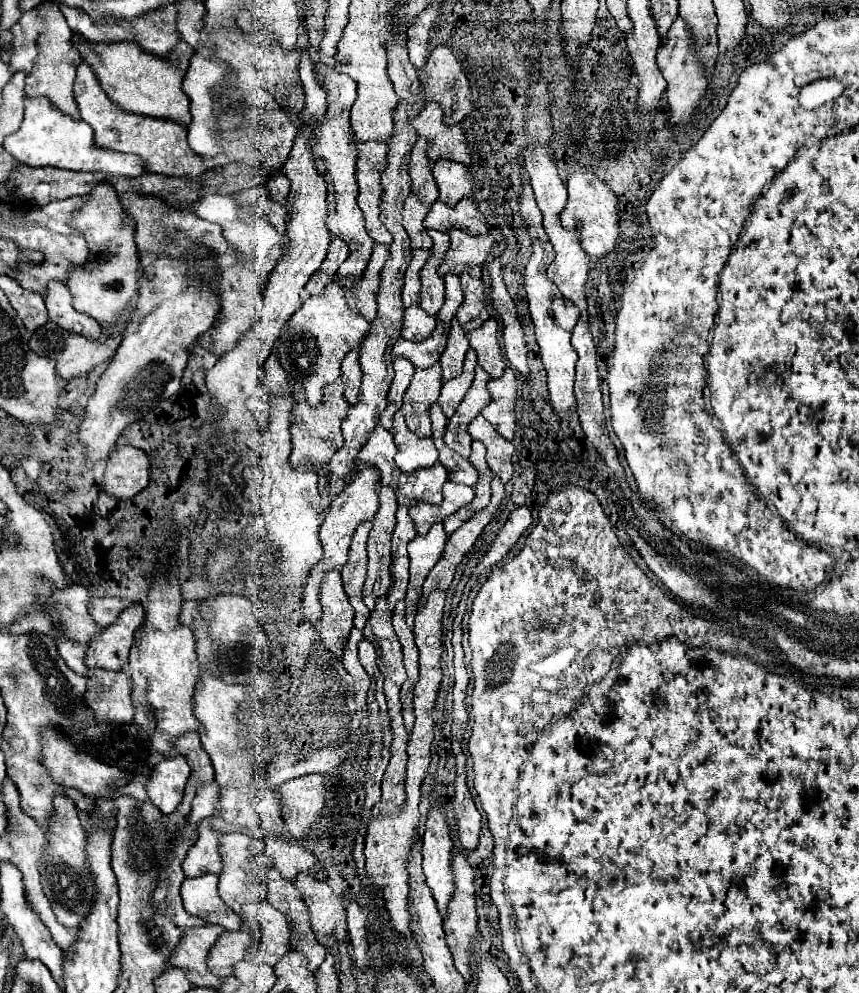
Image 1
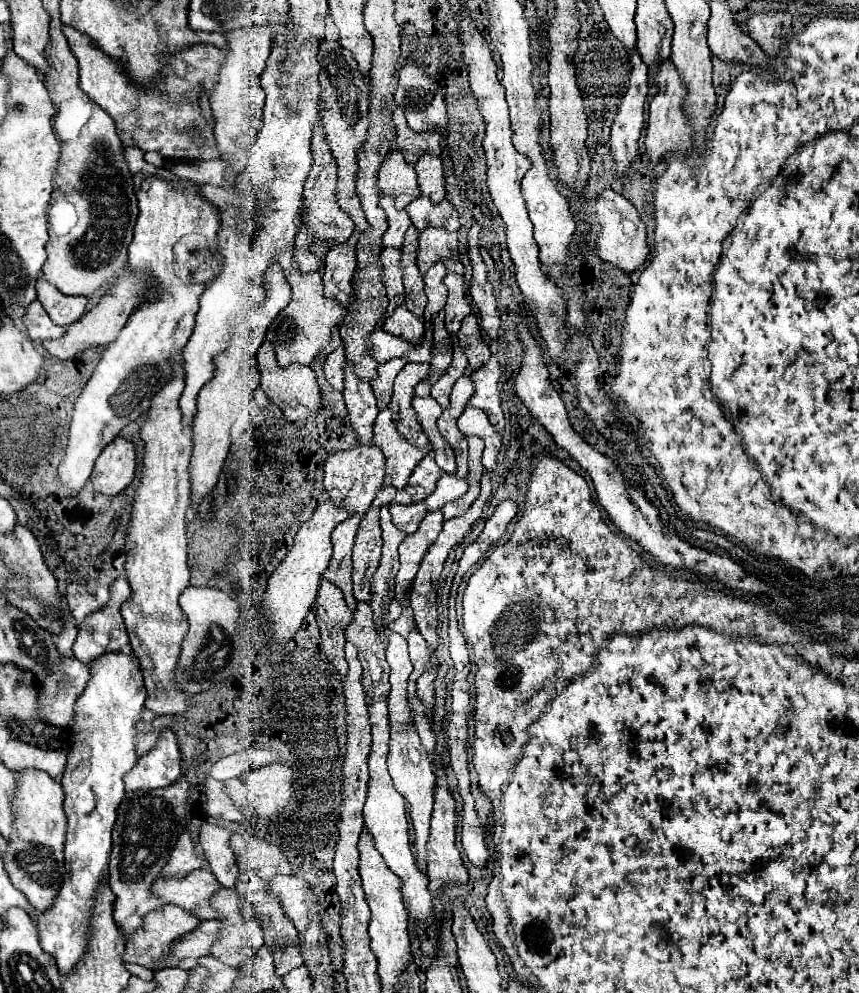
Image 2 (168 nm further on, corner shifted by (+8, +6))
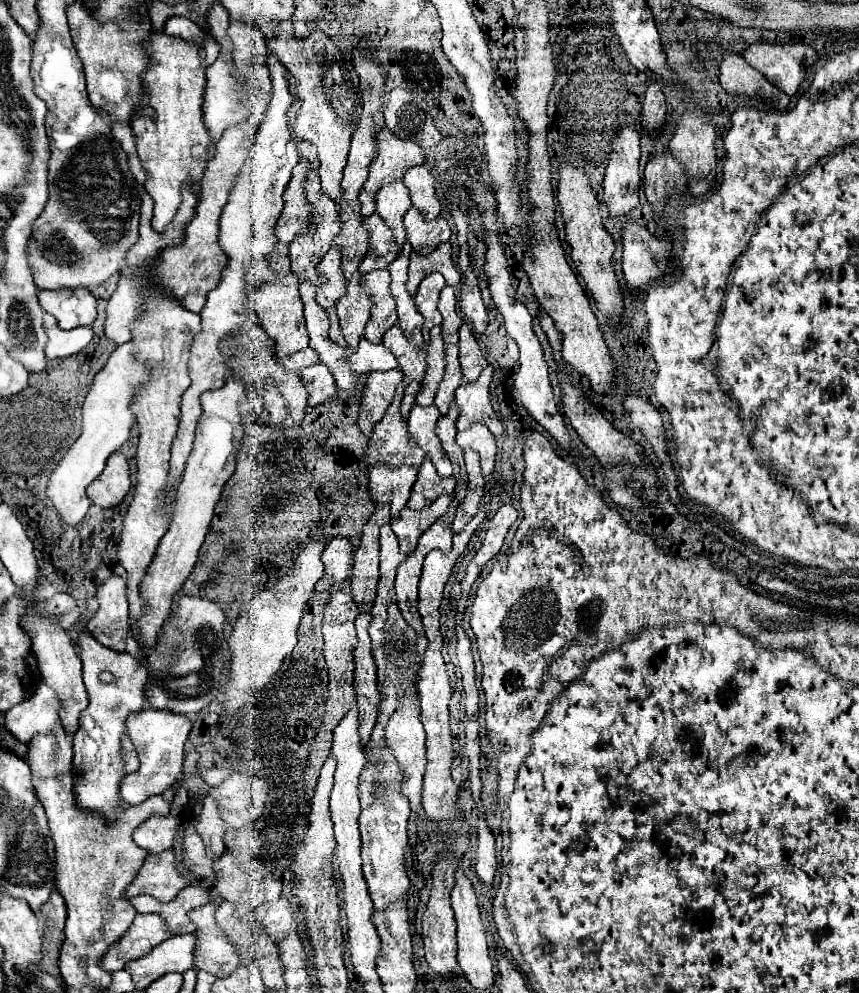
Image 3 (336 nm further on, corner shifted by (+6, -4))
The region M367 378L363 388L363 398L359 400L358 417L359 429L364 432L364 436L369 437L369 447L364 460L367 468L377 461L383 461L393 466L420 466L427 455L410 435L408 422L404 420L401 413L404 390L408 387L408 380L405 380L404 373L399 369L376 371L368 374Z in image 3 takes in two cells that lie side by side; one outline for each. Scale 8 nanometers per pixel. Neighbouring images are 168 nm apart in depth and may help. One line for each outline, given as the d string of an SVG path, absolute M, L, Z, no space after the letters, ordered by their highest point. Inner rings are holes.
M399 369L372 372L367 378L363 388L363 398L359 400L358 426L364 432L364 436L370 438L374 426L382 420L392 403L396 386L405 378Z
M408 380L396 386L395 395L382 420L376 423L369 438L365 464L370 468L377 461L393 466L420 466L427 456L409 433L408 422L401 413L401 402Z

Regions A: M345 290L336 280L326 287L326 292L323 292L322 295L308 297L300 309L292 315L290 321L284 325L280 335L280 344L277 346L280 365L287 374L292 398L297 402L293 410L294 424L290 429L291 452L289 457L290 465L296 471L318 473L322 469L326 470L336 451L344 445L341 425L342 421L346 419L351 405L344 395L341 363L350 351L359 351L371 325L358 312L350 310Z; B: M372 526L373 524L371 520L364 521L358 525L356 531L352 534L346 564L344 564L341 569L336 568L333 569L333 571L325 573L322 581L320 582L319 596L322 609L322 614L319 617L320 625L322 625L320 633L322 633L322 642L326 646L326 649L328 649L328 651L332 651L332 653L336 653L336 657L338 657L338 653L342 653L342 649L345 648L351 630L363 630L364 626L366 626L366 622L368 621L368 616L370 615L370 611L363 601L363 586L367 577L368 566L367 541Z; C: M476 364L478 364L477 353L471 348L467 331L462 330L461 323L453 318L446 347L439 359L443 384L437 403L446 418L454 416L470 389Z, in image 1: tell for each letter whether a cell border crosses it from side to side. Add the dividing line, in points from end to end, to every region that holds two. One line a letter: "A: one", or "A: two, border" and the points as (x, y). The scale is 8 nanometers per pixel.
A: two, border (340, 378), (322, 390), (323, 399), (315, 406), (310, 405), (300, 391), (292, 392)
B: two, border (340, 569), (343, 591), (353, 608), (352, 623), (355, 628)
C: two, border (470, 347), (465, 352), (461, 371), (456, 376), (443, 382)

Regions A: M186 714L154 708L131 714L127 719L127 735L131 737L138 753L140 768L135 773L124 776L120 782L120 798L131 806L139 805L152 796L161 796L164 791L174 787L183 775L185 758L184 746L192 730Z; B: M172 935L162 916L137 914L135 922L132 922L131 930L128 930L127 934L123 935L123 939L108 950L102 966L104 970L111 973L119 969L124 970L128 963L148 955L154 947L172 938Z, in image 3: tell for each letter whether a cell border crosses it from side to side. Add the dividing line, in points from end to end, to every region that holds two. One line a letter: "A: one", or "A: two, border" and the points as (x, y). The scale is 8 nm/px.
A: one
B: one

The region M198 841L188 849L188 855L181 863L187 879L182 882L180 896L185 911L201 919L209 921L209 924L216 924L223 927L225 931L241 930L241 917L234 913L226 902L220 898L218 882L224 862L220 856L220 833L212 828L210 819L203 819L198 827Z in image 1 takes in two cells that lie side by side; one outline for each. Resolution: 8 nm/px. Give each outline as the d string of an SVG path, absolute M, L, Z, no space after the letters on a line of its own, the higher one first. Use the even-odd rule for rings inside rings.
M203 819L198 827L198 841L188 849L181 863L187 878L200 877L206 873L220 876L224 862L220 856L220 833L212 828L210 819Z
M212 873L184 879L180 890L183 907L190 915L208 920L225 931L241 930L241 917L220 898L218 882L219 876Z

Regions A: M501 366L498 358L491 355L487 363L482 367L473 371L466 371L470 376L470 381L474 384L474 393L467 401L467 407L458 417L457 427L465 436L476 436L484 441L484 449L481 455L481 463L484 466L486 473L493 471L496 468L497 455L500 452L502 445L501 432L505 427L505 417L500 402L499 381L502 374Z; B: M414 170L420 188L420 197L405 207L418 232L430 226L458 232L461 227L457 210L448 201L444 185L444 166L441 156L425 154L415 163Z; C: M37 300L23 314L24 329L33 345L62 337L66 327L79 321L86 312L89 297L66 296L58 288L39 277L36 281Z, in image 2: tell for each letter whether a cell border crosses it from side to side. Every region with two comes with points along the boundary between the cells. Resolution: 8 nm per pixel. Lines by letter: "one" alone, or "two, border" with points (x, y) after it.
A: two, border (467, 406), (480, 408), (499, 433)
B: two, border (421, 195), (423, 194), (431, 202), (435, 203), (440, 202), (444, 197)
C: two, border (37, 300), (56, 324), (65, 327)

